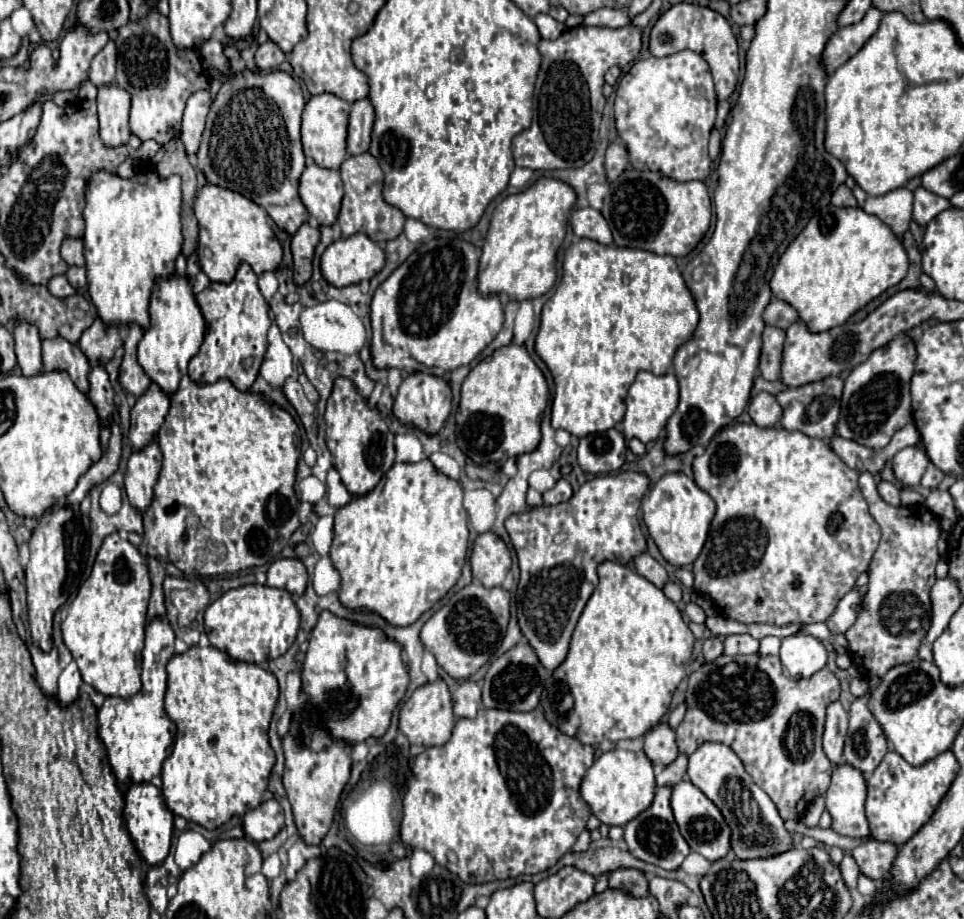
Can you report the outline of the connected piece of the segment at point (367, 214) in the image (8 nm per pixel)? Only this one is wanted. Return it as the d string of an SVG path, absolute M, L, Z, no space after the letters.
M369 153L347 157L341 165L341 179L345 185L345 195L343 195L337 223L343 231L343 237L363 233L363 235L369 235L369 239L373 239L377 245L383 245L401 235L403 225L405 225L405 215L397 207L391 207L383 201L383 195L381 195L383 171Z

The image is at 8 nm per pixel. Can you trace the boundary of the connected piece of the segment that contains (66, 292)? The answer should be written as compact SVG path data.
M57 275L57 277L53 277L53 279L49 281L47 287L49 287L49 291L51 291L53 295L57 295L57 297L69 297L69 295L75 293L75 289L71 287L71 283L67 281L65 275Z

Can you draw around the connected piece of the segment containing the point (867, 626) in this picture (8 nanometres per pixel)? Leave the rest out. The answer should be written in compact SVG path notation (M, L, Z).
M861 473L859 475L859 487L863 497L869 503L869 511L873 519L877 521L881 529L881 543L879 549L875 551L871 563L869 563L869 585L867 585L867 595L863 599L861 613L857 615L855 625L845 633L849 641L849 653L853 659L859 661L863 673L867 675L879 675L883 677L893 665L899 663L909 663L917 657L917 649L921 641L925 639L925 633L931 623L931 603L929 603L929 591L935 583L935 565L937 565L937 541L941 535L941 525L937 517L931 511L913 511L907 507L893 507L885 503L877 489L875 489L874 476L871 473Z

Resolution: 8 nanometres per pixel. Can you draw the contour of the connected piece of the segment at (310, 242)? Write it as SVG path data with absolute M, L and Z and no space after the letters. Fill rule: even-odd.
M303 223L299 231L293 235L291 241L291 251L293 251L293 261L295 261L295 283L303 285L311 277L311 263L315 255L315 247L319 243L319 227L311 227L309 223Z

